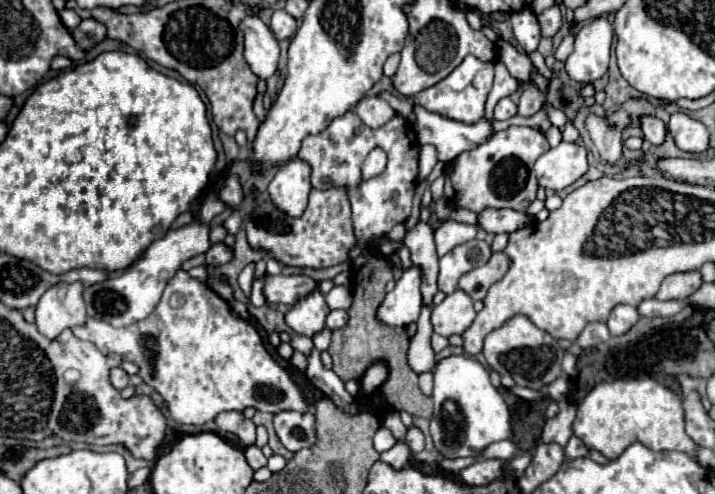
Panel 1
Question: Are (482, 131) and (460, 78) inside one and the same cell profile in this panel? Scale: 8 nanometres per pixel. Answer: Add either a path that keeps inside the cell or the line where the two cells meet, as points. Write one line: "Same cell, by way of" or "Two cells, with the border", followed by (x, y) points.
Two cells, with the border (415, 103), (426, 108), (428, 112), (440, 114), (444, 118), (464, 122), (464, 124), (477, 124), (485, 117)

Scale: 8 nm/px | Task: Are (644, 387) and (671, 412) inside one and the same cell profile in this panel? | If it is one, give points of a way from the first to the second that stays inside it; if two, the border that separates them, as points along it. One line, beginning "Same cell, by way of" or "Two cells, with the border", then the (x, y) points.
Same cell, by way of (650, 409), (670, 413)

